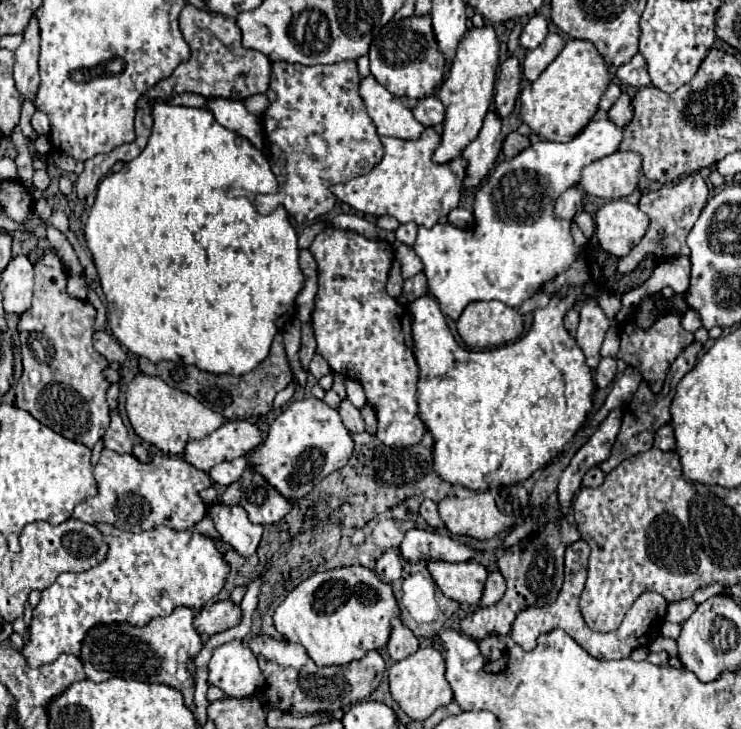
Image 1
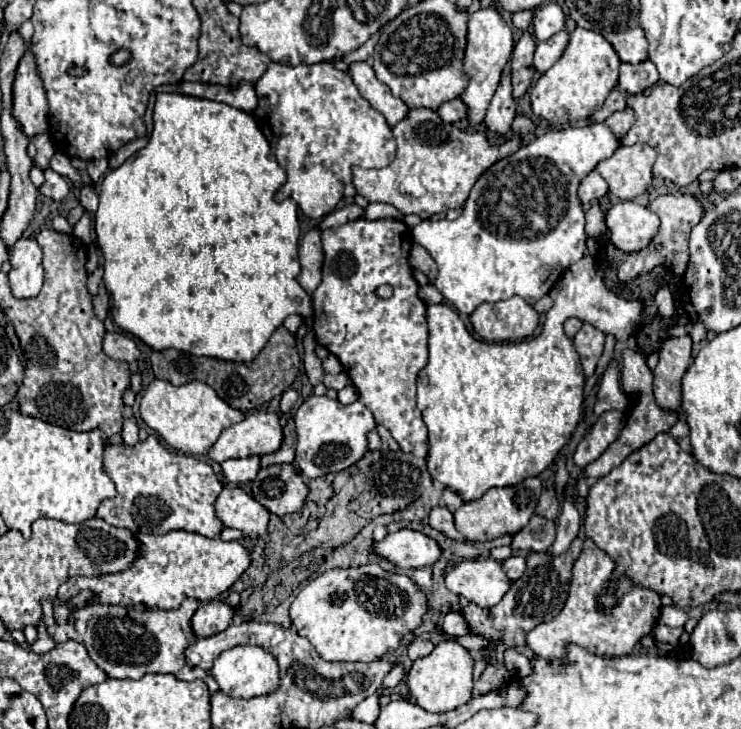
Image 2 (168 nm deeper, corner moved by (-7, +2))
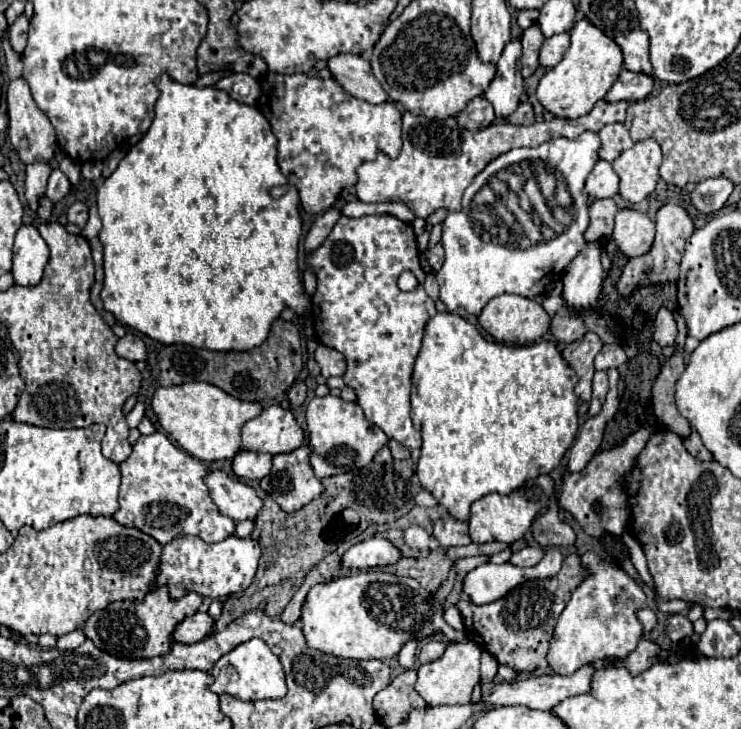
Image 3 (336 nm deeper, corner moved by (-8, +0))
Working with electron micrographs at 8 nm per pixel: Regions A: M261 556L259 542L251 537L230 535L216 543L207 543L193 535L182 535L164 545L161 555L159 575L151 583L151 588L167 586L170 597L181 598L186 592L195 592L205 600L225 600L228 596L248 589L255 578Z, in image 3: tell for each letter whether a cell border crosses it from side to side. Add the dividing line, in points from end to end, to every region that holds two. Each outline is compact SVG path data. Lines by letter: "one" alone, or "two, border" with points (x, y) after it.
A: one

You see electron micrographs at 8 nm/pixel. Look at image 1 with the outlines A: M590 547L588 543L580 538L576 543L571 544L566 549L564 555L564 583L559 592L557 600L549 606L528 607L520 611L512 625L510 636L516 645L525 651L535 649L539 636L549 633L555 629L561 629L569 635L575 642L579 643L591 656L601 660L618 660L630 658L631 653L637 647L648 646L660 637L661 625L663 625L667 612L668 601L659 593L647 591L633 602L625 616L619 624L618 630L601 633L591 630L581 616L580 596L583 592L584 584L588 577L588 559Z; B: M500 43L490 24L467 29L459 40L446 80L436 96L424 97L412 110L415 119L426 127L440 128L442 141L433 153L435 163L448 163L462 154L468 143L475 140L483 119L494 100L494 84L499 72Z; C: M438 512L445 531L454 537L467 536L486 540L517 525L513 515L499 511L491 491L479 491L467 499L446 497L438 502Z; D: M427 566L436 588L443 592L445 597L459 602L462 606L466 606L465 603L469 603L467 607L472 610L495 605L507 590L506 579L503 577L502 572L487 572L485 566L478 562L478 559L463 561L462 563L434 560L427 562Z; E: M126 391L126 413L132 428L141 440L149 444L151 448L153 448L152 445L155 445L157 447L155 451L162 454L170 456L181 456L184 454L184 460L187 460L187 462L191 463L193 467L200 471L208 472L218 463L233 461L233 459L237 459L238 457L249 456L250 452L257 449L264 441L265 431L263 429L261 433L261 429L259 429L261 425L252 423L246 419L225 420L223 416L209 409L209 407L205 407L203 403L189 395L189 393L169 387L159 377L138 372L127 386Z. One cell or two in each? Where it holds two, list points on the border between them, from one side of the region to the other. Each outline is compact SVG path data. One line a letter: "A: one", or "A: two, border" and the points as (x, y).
A: one
B: two, border (437, 95), (445, 109), (440, 128)
C: one
D: two, border (488, 572), (481, 598), (476, 605), (470, 608)
E: two, border (226, 421), (204, 437), (191, 440), (185, 446), (184, 453)

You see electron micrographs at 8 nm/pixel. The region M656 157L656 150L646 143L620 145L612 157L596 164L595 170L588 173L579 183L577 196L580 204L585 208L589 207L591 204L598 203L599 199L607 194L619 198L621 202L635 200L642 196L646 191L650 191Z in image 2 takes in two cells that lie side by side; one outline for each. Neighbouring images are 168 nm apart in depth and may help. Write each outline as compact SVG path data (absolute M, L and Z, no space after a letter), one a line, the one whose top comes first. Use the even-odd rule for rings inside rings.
M646 143L620 145L614 155L596 164L595 170L608 183L609 195L621 202L650 191L656 150Z
M592 170L582 179L577 190L578 200L585 208L598 203L607 194L609 195L608 183L596 170Z

